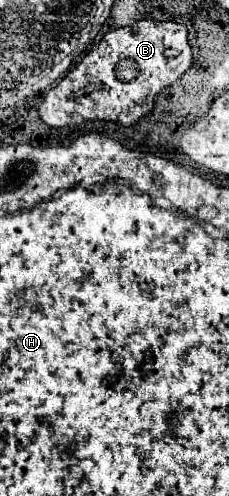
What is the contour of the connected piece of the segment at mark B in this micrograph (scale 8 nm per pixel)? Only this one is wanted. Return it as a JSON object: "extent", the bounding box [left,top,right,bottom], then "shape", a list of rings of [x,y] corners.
{"extent":[39,20,191,128],"shape":[[[139,20],[135,28],[117,28],[103,36],[97,48],[93,48],[73,70],[65,74],[65,78],[51,88],[43,104],[39,108],[39,116],[45,124],[61,128],[81,122],[93,122],[93,120],[109,120],[119,126],[133,126],[139,118],[149,114],[153,110],[153,102],[159,92],[163,92],[167,86],[171,86],[175,80],[179,80],[187,70],[191,68],[191,46],[187,42],[187,28],[179,22],[157,22],[157,20]]]}

